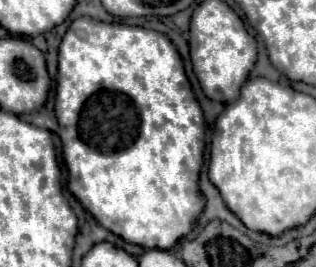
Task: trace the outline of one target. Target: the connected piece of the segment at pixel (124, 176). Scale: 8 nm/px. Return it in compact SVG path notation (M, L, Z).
M82 16L74 20L68 28L68 32L62 38L60 52L58 52L58 88L56 88L56 118L60 124L60 136L62 136L62 154L64 162L68 166L68 188L70 192L80 200L80 204L112 234L124 238L126 242L144 246L144 248L172 248L182 236L194 230L196 220L200 212L204 210L204 196L198 188L198 174L202 166L202 154L204 154L204 116L198 100L194 98L194 92L190 88L190 82L186 78L182 58L174 44L160 32L140 28L140 26L126 26L126 24L108 24L94 20L90 16Z

